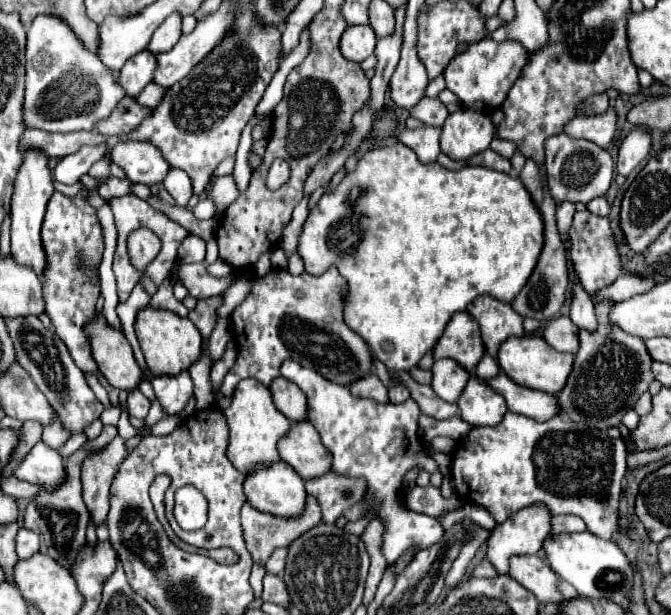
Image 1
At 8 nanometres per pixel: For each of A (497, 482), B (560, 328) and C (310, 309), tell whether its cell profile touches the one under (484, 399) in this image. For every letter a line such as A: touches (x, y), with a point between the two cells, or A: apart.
A: touches (491, 425)
B: apart
C: apart

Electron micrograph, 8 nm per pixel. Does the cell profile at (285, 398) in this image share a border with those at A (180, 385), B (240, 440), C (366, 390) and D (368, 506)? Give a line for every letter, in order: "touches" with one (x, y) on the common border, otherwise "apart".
A: apart
B: touches (276, 407)
C: apart
D: touches (300, 389)

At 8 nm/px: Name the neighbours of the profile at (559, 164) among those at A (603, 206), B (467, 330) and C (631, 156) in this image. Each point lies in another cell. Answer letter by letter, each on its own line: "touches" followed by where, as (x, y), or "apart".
A: touches (596, 197)
B: apart
C: touches (614, 166)

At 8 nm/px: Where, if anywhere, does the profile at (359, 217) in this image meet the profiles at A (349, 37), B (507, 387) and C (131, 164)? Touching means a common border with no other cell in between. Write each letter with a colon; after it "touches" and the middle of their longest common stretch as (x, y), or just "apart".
A: apart
B: apart
C: apart

